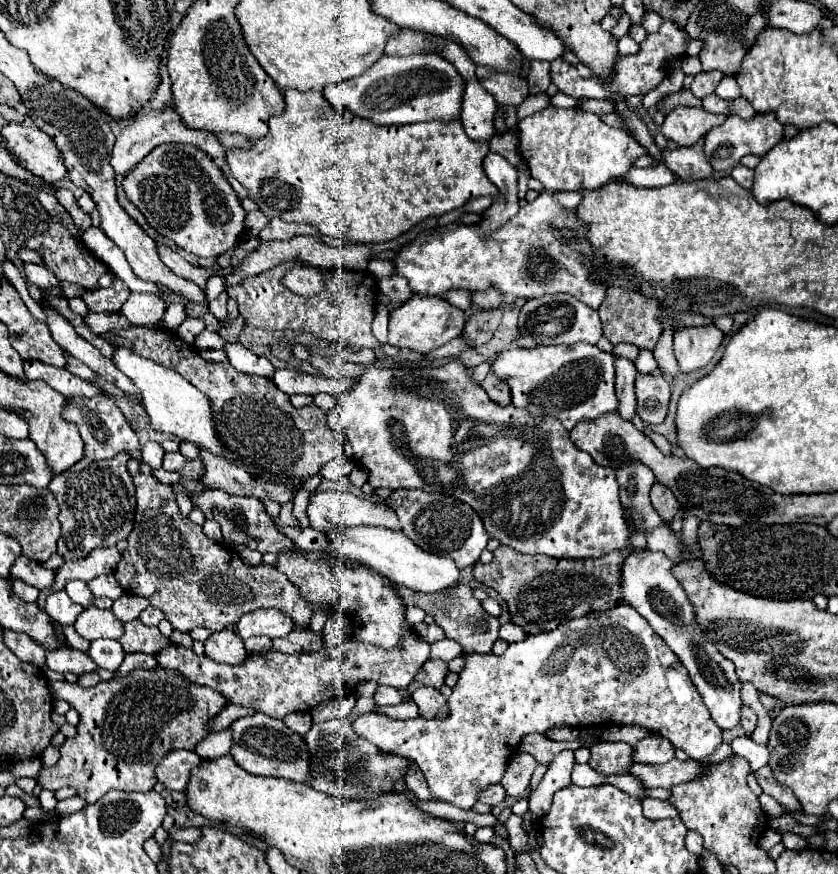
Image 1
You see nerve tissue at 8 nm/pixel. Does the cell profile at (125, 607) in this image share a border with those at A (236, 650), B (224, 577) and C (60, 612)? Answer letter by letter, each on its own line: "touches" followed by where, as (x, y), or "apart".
A: apart
B: touches (138, 595)
C: apart

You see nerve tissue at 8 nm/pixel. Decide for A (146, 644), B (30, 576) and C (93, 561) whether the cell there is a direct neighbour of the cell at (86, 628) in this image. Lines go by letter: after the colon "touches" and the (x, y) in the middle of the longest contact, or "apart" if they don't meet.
A: touches (123, 631)
B: apart
C: apart

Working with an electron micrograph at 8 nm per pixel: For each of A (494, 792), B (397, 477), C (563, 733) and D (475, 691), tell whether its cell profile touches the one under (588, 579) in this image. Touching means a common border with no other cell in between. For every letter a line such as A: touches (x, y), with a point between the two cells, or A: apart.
A: apart
B: touches (563, 558)
C: apart
D: touches (574, 619)

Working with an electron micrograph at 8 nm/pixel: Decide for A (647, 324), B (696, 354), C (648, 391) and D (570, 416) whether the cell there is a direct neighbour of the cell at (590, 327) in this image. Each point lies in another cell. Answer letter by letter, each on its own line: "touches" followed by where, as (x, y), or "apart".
A: touches (600, 321)
B: apart
C: apart
D: touches (567, 344)

